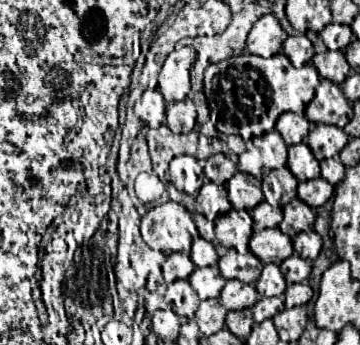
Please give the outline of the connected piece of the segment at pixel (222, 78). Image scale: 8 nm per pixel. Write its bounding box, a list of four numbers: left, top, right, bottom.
[205,51,319,139]

